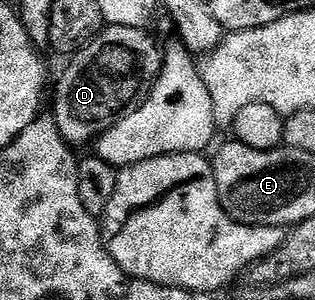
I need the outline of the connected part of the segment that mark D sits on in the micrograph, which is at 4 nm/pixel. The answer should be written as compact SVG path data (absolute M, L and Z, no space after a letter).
M107 25L82 51L70 56L71 64L55 87L53 112L57 129L69 145L106 136L136 106L140 98L139 71L148 77L159 74L163 68L163 51L145 32L143 27Z

